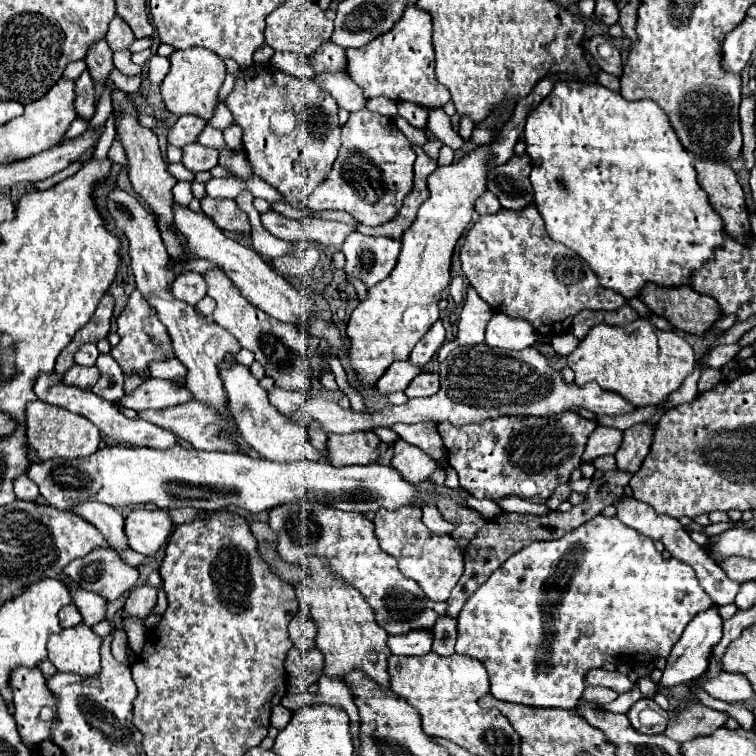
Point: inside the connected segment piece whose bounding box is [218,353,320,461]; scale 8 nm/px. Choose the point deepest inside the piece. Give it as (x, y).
(274, 435)

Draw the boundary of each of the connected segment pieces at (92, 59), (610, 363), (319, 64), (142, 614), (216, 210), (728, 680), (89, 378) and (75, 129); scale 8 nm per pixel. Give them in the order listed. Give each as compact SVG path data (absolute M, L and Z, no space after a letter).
M104 39L92 45L92 49L86 55L86 65L90 69L92 79L106 89L108 77L114 71L114 63L112 63L112 49Z
M638 319L626 327L596 325L580 341L578 349L568 355L576 385L596 381L602 389L614 391L634 407L658 405L694 371L694 351L690 343L674 331L660 331L646 319Z
M324 43L320 49L316 49L310 57L310 65L316 73L322 71L344 71L346 69L346 55L344 47L338 47L334 43Z
M142 585L130 593L130 597L126 599L124 611L128 617L146 619L152 615L154 607L156 607L156 589L150 585Z
M204 197L202 211L216 221L216 225L222 231L238 233L238 235L250 235L250 223L248 217L238 209L238 205L232 199L212 199Z
M728 671L720 673L714 679L704 681L702 689L714 699L722 699L726 703L738 703L754 697L752 687L748 687L748 679L744 679L744 675L728 673Z
M74 365L64 377L64 385L74 385L74 387L80 387L80 389L92 389L98 381L100 373L96 367L80 367L80 365Z
M76 117L76 121L70 125L70 129L66 131L66 137L64 139L72 139L72 137L78 137L80 133L84 133L86 129L88 129L88 125L90 125L90 119L84 119L84 117Z

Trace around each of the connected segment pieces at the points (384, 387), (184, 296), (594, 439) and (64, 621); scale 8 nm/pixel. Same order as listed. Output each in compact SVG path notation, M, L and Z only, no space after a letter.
M404 359L404 361L394 361L386 373L380 377L380 381L376 383L378 391L382 395L388 395L392 391L404 391L408 387L408 383L418 375L422 373L424 369L418 367L418 365L412 365L410 359Z
M200 273L178 275L171 285L172 295L195 306L207 294L207 284Z
M598 425L594 429L594 433L588 437L586 443L586 451L582 455L584 461L594 461L600 455L608 455L608 453L616 453L618 447L622 443L622 431L614 429L614 427L604 427Z
M66 605L66 607L62 607L60 613L58 613L58 617L60 617L60 625L62 625L64 629L82 623L82 615L80 615L80 611L78 611L76 605Z

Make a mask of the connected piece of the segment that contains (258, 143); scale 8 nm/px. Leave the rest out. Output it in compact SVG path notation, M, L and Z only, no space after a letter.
M266 67L246 81L244 75L240 75L224 103L244 131L244 151L254 173L262 175L262 179L276 187L294 207L306 207L304 197L326 179L338 157L340 123L336 101L312 81L302 81Z

